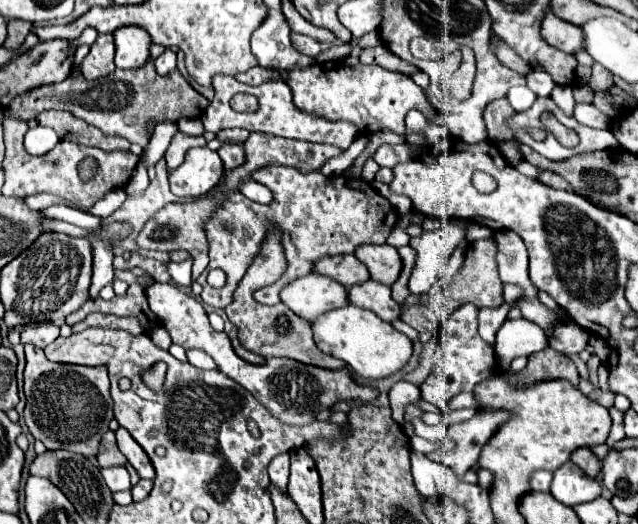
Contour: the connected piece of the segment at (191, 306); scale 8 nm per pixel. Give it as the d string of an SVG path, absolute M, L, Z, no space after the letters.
M155 282L146 290L149 298L149 308L159 316L161 324L171 334L173 344L183 346L185 350L203 350L207 352L217 368L225 372L229 378L239 382L243 388L247 388L269 412L273 418L287 426L305 426L317 420L317 414L323 410L329 410L337 402L343 400L363 400L369 402L379 396L379 392L371 386L359 386L351 380L347 368L341 370L327 370L311 364L303 364L291 358L267 358L265 364L251 364L235 354L231 340L225 332L215 332L209 324L207 312L203 304L187 294L183 294L173 284L161 284Z

